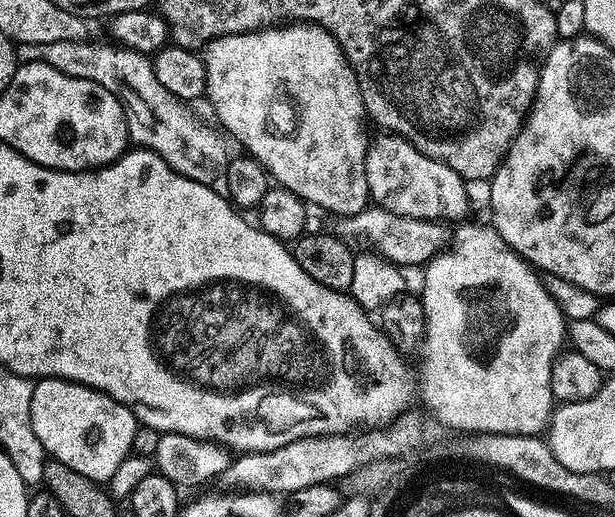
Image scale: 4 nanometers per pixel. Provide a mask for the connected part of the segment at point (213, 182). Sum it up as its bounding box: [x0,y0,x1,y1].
[16,40,231,195]

